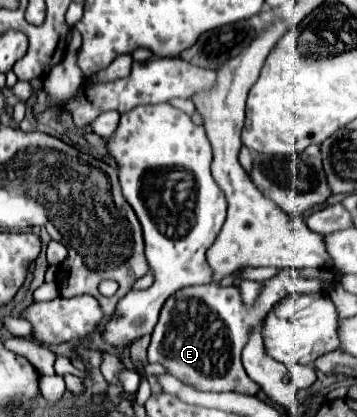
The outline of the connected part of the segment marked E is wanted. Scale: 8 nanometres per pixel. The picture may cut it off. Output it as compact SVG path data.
M280 270L280 274L262 282L262 296L258 296L258 304L254 304L254 308L246 308L246 304L242 304L238 286L202 284L180 288L162 306L160 320L148 346L148 362L162 364L172 376L200 390L254 396L260 386L248 378L240 362L250 328L254 328L254 324L258 324L262 316L266 316L272 306L288 294L326 294L328 288L330 286L326 282L302 278L296 270Z

